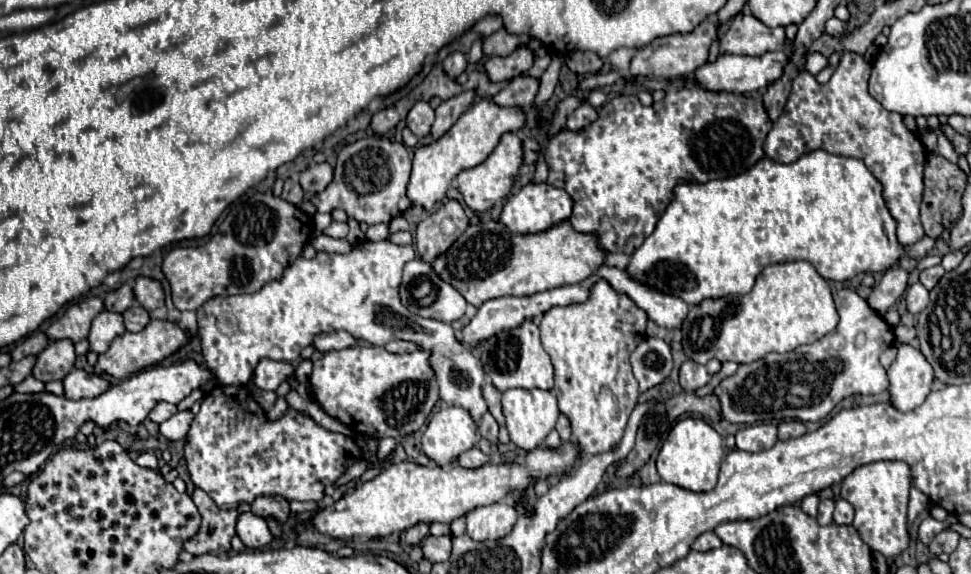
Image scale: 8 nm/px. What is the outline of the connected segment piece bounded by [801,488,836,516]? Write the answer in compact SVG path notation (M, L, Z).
M821 490L821 492L815 492L815 494L809 494L809 496L805 496L803 500L801 500L801 510L805 512L805 514L809 514L809 516L815 516L817 514L817 506L819 506L819 502L822 499L832 499L836 500L832 490Z

